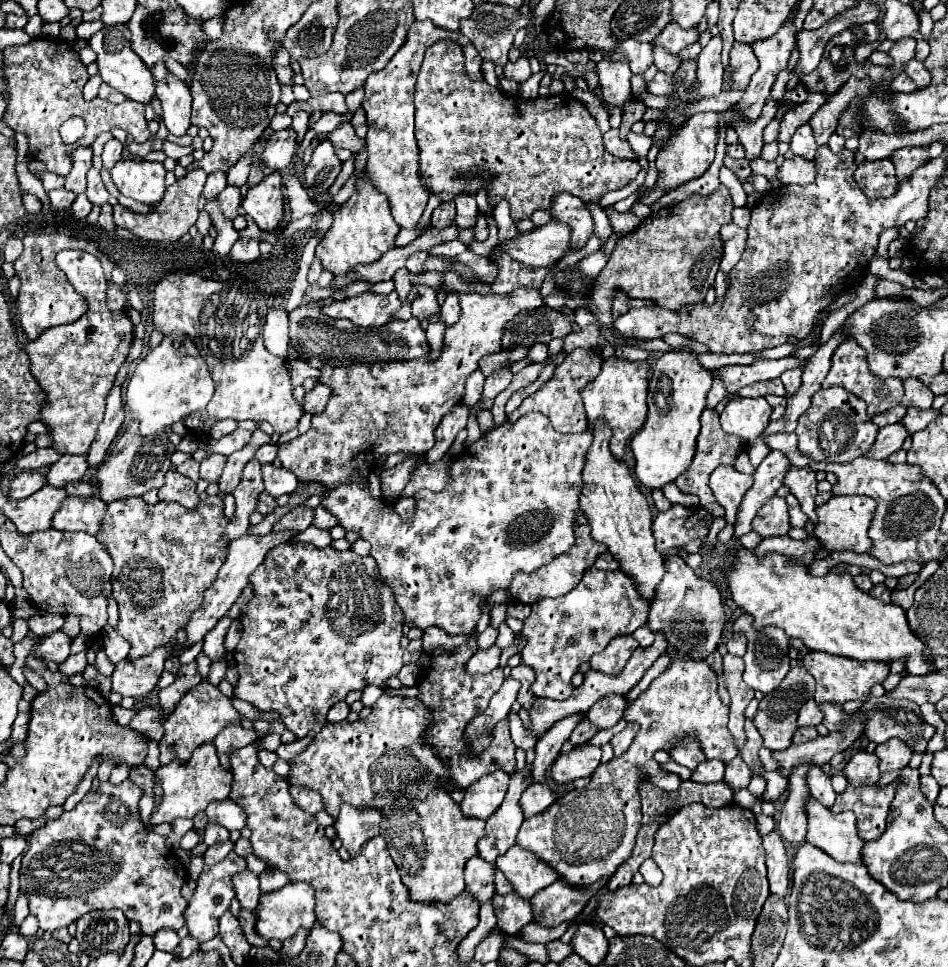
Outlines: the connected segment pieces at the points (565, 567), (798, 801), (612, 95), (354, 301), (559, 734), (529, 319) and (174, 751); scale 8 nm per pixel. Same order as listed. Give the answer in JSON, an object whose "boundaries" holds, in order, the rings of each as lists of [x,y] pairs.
{"boundaries":[[[[576,525],[576,543],[574,547],[568,551],[568,553],[562,553],[560,557],[556,557],[552,563],[536,569],[534,573],[516,573],[514,575],[514,581],[510,585],[510,595],[520,601],[520,603],[536,603],[538,599],[542,597],[560,597],[564,593],[568,593],[570,589],[576,587],[576,583],[580,583],[584,571],[588,567],[594,565],[594,559],[604,553],[606,547],[602,543],[596,543],[592,537],[590,537],[590,529],[588,525]]],[[[796,765],[796,769],[792,769],[788,781],[790,781],[790,789],[788,789],[788,799],[780,811],[780,819],[778,819],[778,833],[782,835],[782,839],[800,845],[806,839],[806,827],[808,827],[808,799],[810,799],[810,789],[806,783],[806,775],[808,771],[816,767],[816,765]]],[[[604,57],[598,63],[598,79],[600,79],[602,101],[608,107],[620,107],[622,109],[624,103],[632,99],[630,77],[632,77],[632,71],[628,69],[626,61],[608,61]]],[[[396,291],[388,295],[380,293],[362,293],[356,297],[348,297],[344,301],[336,301],[324,307],[324,315],[332,319],[350,319],[360,327],[382,327],[386,325],[394,313],[402,307]]],[[[574,713],[574,717],[566,717],[560,719],[558,725],[552,725],[552,729],[548,729],[548,733],[538,737],[536,743],[536,759],[532,763],[532,775],[536,781],[544,783],[544,771],[548,769],[548,765],[558,757],[562,745],[568,741],[572,729],[580,723],[584,715]]],[[[543,306],[536,309],[536,313],[518,313],[508,321],[508,329],[504,329],[502,337],[502,349],[550,343],[554,337],[566,337],[568,333],[572,333],[570,321],[560,311]]],[[[200,681],[200,685],[196,685],[194,689],[190,689],[180,705],[176,707],[176,711],[172,715],[166,717],[164,721],[164,737],[158,743],[160,747],[160,763],[166,765],[170,761],[180,761],[180,763],[188,763],[192,751],[196,747],[200,747],[206,741],[214,741],[214,737],[226,727],[226,723],[238,723],[240,725],[240,713],[234,709],[232,699],[224,697],[218,687],[214,687],[208,681]]]]}

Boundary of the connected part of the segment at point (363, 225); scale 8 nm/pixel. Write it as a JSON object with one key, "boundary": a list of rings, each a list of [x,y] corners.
{"boundary":[[[358,175],[356,193],[334,213],[334,223],[316,247],[316,257],[322,269],[330,271],[334,277],[346,277],[356,269],[356,265],[368,265],[380,259],[388,249],[394,247],[394,239],[400,231],[392,219],[386,195],[378,193],[364,177]]]}

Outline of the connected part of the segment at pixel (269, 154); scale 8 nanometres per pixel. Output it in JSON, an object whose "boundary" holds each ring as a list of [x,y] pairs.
{"boundary":[[[284,129],[272,133],[272,137],[264,145],[264,153],[260,159],[270,169],[284,169],[290,165],[294,153],[296,153],[296,135],[292,129]]]}

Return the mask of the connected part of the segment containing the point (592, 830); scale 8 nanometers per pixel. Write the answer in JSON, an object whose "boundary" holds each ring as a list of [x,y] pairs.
{"boundary":[[[688,657],[672,661],[670,667],[656,677],[636,701],[628,703],[624,711],[626,721],[640,723],[640,733],[630,749],[600,765],[586,787],[568,791],[544,813],[524,819],[516,845],[532,851],[538,859],[556,869],[566,885],[588,889],[596,881],[612,877],[612,873],[616,873],[616,869],[632,855],[636,833],[640,829],[642,811],[636,789],[640,773],[646,773],[652,783],[664,791],[675,791],[680,786],[678,775],[663,771],[654,761],[652,755],[658,749],[672,751],[676,743],[690,735],[700,741],[706,759],[728,763],[738,755],[732,733],[728,731],[728,707],[722,705],[716,687],[718,677],[706,661]]]}

